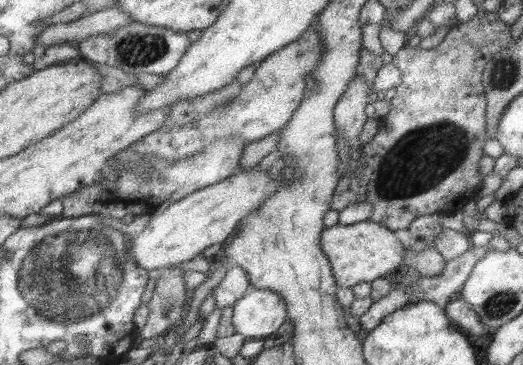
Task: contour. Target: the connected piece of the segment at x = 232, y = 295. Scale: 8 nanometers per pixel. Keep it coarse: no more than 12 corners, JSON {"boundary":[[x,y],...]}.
{"boundary":[[230,264],[208,294],[222,310],[240,300],[249,288],[248,275]]}

